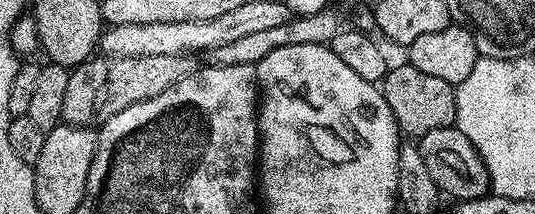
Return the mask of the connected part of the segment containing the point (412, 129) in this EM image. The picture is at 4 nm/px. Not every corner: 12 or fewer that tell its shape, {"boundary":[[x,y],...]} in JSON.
{"boundary":[[407,63],[382,92],[401,134],[455,126],[456,91]]}

